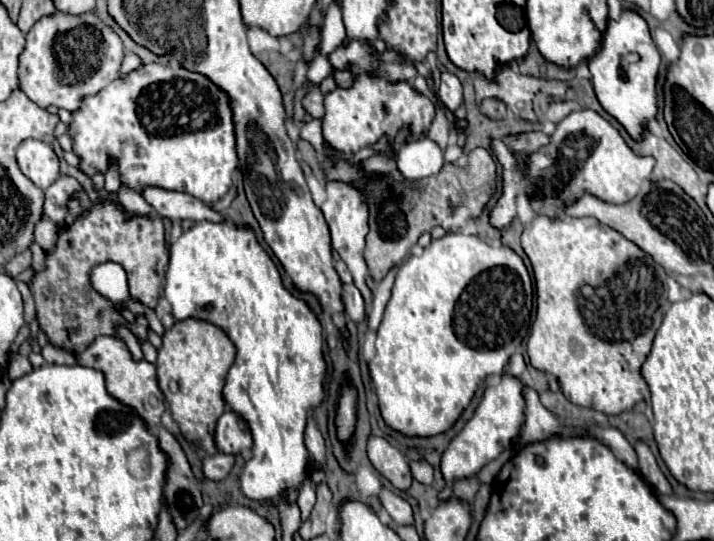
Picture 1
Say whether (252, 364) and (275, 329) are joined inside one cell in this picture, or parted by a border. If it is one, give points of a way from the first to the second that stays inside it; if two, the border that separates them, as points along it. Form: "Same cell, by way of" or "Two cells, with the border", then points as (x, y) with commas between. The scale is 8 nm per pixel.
Same cell, by way of (260, 344)

